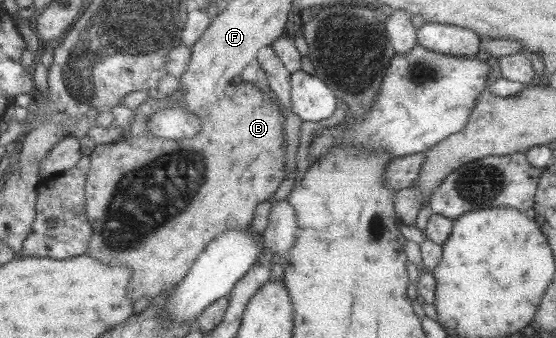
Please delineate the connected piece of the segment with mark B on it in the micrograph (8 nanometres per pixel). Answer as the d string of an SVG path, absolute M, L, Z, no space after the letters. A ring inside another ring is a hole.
M246 81L232 83L225 88L224 94L215 103L191 113L200 121L200 130L192 138L170 140L152 136L128 137L110 144L97 144L89 154L89 169L85 173L84 185L86 219L92 228L88 254L100 260L102 264L129 268L131 276L126 296L134 304L144 296L149 301L158 296L162 290L173 289L184 278L208 242L222 232L246 230L252 221L254 206L262 200L269 201L285 176L287 146L282 130L284 117L268 93ZM168 194L170 194L170 214L164 212L164 220L160 226L160 210L168 210ZM136 214L148 216L150 220L136 220Z

